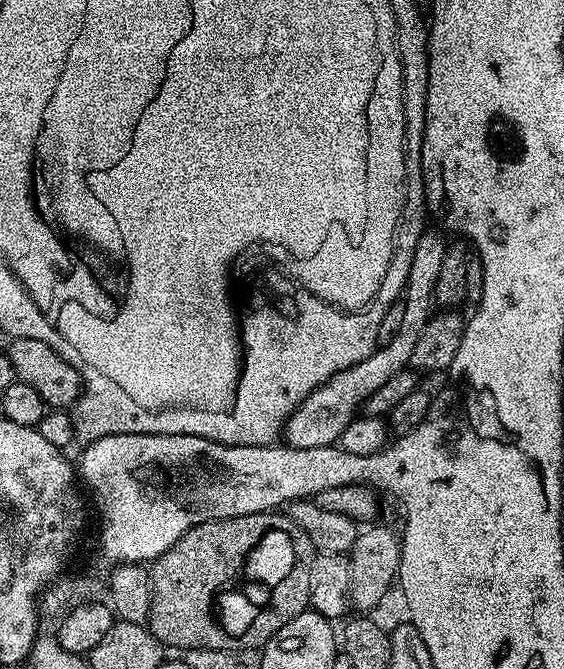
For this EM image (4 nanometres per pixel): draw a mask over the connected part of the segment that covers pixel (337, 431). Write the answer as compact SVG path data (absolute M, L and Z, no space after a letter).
M432 230L425 231L418 238L418 244L414 246L414 262L410 266L408 281L404 287L406 295L403 297L405 314L402 317L402 326L398 326L398 334L383 346L377 347L370 358L362 358L354 366L346 370L338 370L328 380L327 384L320 384L311 392L299 406L288 416L282 429L282 436L289 448L313 448L314 446L333 446L339 441L342 430L350 426L350 422L356 419L363 409L366 398L374 394L394 374L405 371L410 365L410 354L414 354L414 345L422 330L426 330L426 322L434 308L434 286L438 282L438 274L442 270L442 258L446 258L448 244L438 233Z

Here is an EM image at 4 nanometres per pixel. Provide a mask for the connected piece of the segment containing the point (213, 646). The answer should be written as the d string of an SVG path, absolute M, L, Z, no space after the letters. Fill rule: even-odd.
M280 510L242 514L225 520L207 520L198 526L194 526L182 538L178 538L178 542L174 542L174 546L170 546L170 550L166 550L166 554L162 554L150 564L152 605L146 621L148 631L154 633L156 639L168 650L171 648L222 650L233 647L234 637L224 632L222 624L214 615L214 601L221 590L227 589L231 585L228 583L239 572L245 571L247 558L252 548L268 531L274 530L288 532L296 542L305 539L304 531Z

